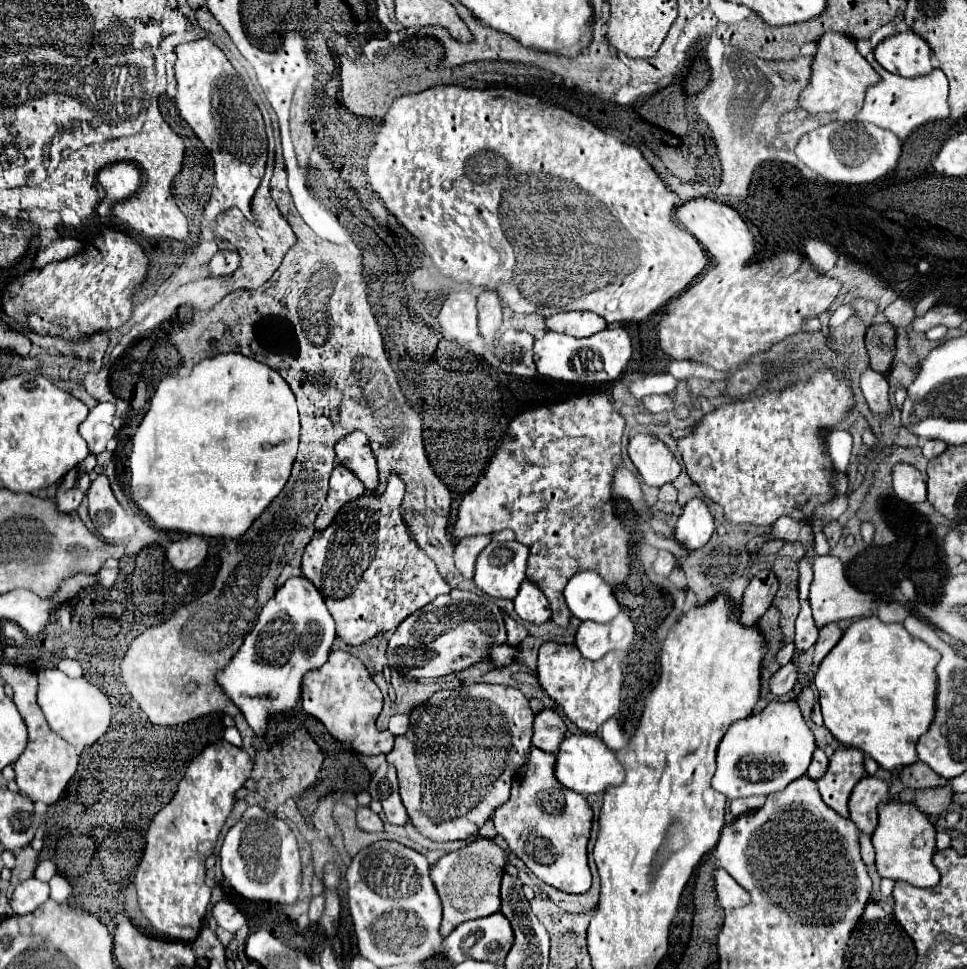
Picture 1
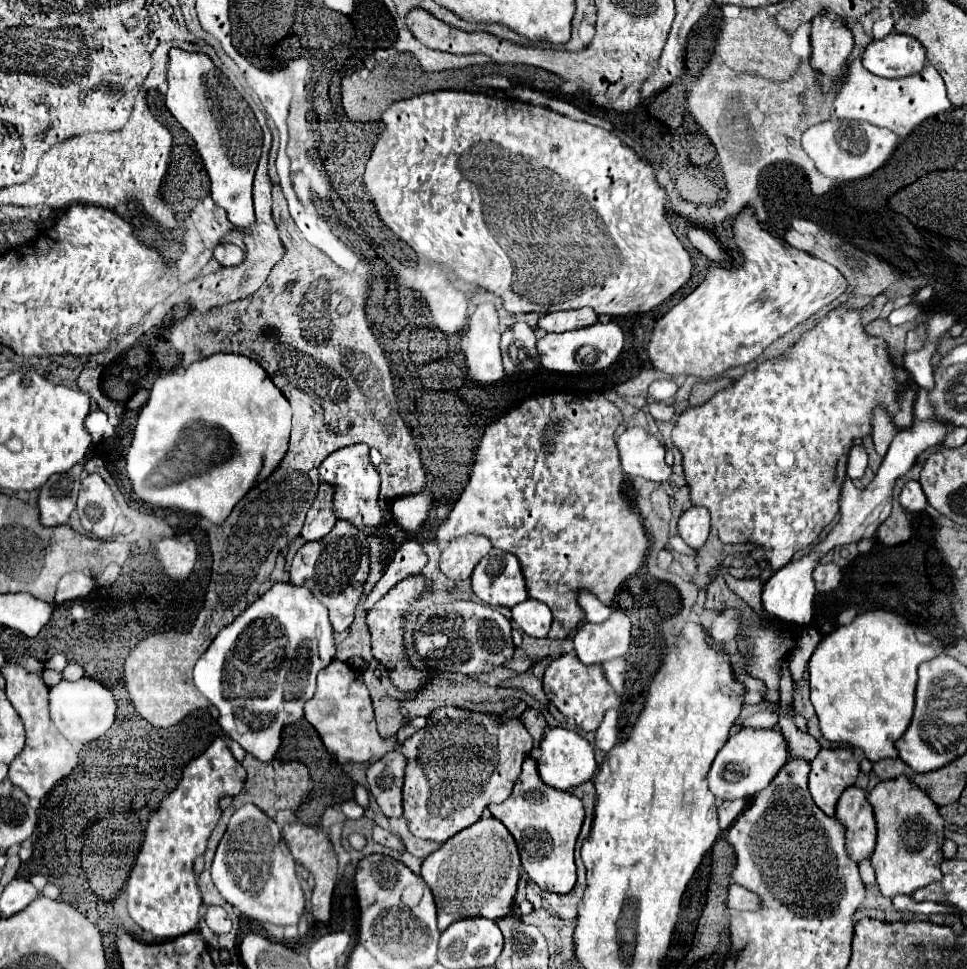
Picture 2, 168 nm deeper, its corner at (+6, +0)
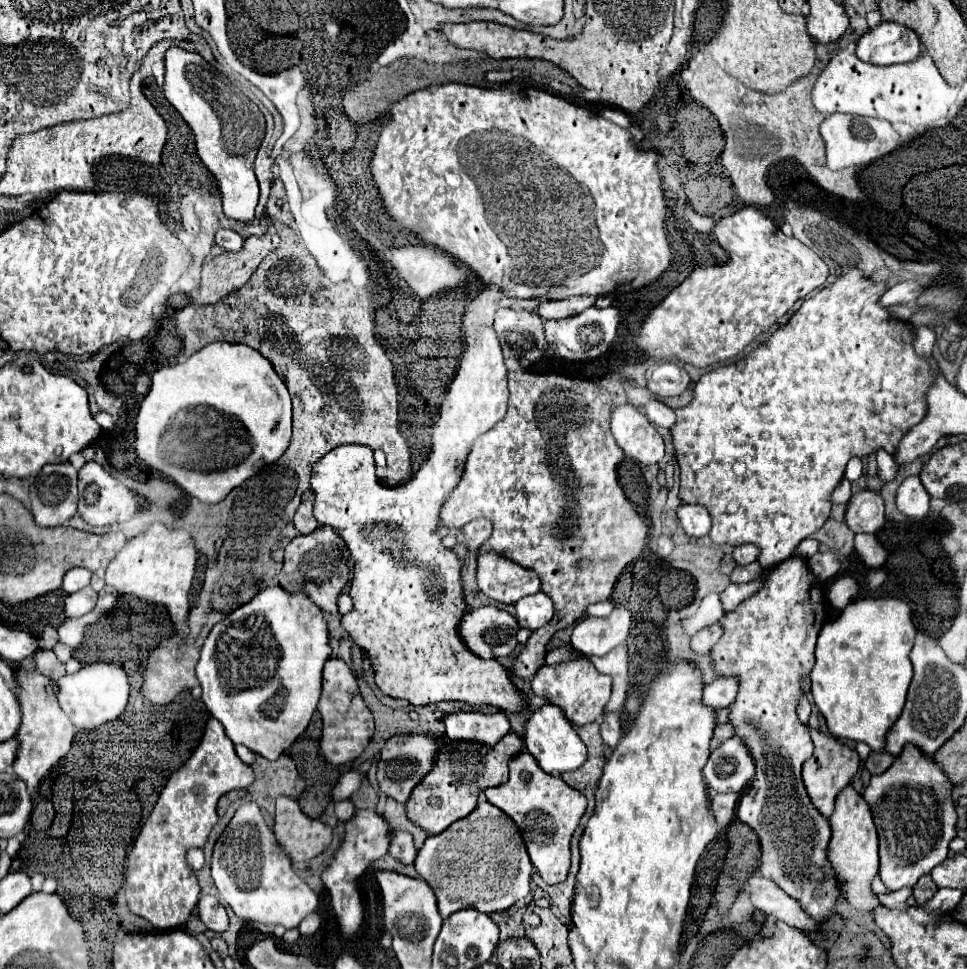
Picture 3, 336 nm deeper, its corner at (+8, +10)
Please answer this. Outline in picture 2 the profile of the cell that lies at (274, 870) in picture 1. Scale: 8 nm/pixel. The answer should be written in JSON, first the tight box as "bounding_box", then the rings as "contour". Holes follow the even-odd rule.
{"bounding_box":[212,804,306,941],"contour":[[[244,804],[230,818],[228,830],[218,844],[212,862],[212,880],[222,898],[250,920],[265,925],[275,941],[282,941],[284,929],[298,924],[306,914],[306,898],[296,876],[296,862],[282,840],[280,828],[254,804]]]}

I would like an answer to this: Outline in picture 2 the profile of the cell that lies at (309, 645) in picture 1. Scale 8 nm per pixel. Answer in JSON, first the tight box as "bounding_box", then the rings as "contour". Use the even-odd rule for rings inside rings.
{"bounding_box":[194,582,334,762],"contour":[[[282,582],[220,630],[194,666],[194,684],[218,708],[224,734],[260,762],[272,762],[284,726],[304,718],[304,704],[316,692],[316,674],[332,660],[334,632],[326,606],[310,590]]]}

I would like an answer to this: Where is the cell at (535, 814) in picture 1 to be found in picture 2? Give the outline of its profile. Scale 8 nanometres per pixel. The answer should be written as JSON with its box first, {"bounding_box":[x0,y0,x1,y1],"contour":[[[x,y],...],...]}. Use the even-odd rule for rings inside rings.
{"bounding_box":[488,758,584,894],"contour":[[[526,758],[526,762],[522,764],[522,774],[514,784],[512,794],[502,804],[490,804],[488,808],[492,816],[498,818],[514,836],[526,874],[542,890],[568,894],[576,884],[574,844],[584,820],[582,802],[570,792],[562,792],[546,786],[538,776],[536,760]],[[550,840],[552,840],[552,848],[550,848]]]}

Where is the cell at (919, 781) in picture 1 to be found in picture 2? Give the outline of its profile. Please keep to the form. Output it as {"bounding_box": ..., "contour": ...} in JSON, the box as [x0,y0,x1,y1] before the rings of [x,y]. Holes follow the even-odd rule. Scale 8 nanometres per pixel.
{"bounding_box":[874,758,914,780],"contour":[[[886,758],[886,760],[880,760],[874,764],[874,774],[880,778],[880,780],[890,780],[890,778],[898,778],[900,774],[906,774],[908,778],[914,778],[914,772],[910,770],[910,766],[906,766],[902,760],[898,758]]]}

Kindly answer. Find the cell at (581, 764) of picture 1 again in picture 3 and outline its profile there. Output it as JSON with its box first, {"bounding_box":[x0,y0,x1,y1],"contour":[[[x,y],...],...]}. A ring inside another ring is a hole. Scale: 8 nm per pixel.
{"bounding_box":[524,704,586,776],"contour":[[[552,704],[542,706],[530,716],[524,732],[524,744],[528,752],[538,760],[540,768],[554,776],[568,770],[576,770],[586,762],[586,744],[580,740],[580,736],[576,734],[572,724],[566,720],[566,716],[560,712],[560,708]]]}

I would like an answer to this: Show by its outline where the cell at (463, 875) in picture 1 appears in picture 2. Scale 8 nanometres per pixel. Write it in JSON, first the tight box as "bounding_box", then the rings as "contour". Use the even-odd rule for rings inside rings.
{"bounding_box":[420,818,520,930],"contour":[[[480,818],[476,824],[464,828],[462,832],[454,834],[446,844],[442,844],[438,850],[428,854],[422,862],[420,876],[428,884],[428,888],[434,894],[436,906],[438,906],[438,928],[446,930],[452,922],[462,918],[490,918],[498,920],[504,918],[510,912],[510,906],[516,896],[518,878],[520,878],[520,854],[518,846],[512,838],[512,834],[506,830],[506,826],[496,818]]]}

